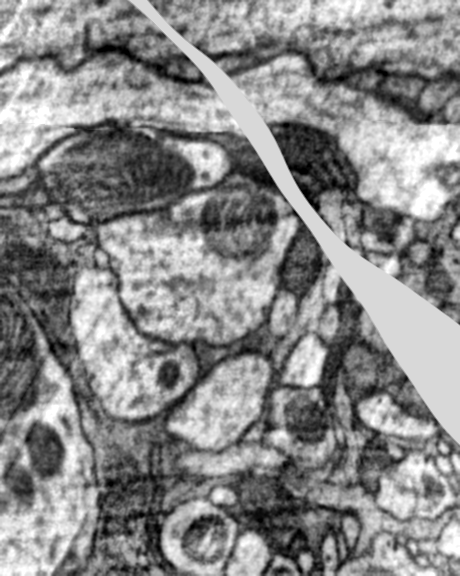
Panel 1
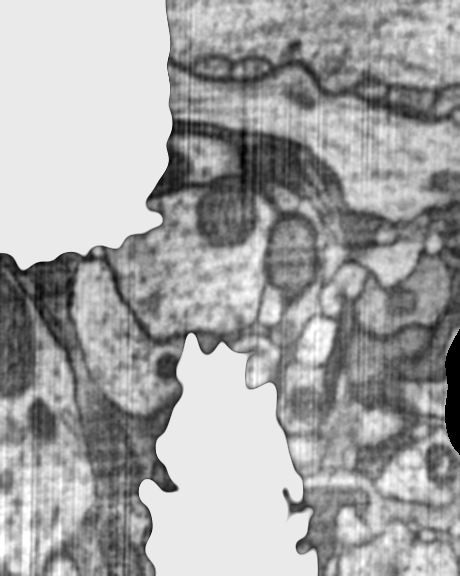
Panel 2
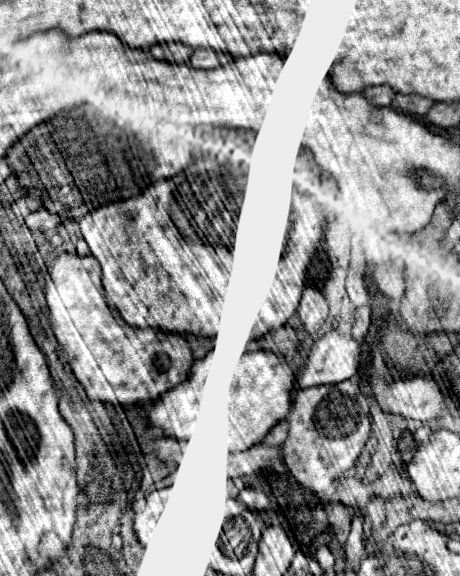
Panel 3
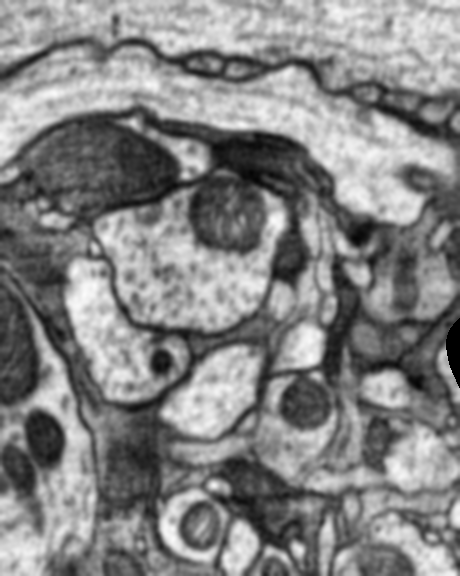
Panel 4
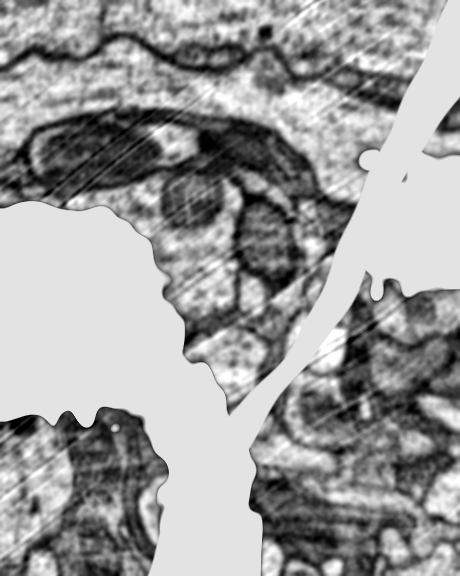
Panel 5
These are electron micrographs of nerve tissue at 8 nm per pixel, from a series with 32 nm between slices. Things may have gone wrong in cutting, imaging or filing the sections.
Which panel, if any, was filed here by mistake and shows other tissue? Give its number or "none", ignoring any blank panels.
none

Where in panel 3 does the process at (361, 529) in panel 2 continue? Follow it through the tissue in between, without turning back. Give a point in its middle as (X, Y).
(375, 508)

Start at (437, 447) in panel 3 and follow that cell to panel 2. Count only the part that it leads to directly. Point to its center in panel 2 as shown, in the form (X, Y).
(413, 475)

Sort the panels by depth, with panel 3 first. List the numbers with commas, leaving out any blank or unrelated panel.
3, 4, 1, 5, 2

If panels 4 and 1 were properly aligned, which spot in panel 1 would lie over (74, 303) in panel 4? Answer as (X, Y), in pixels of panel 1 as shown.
(78, 315)

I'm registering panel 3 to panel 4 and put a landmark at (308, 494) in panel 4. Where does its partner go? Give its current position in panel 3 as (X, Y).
(337, 504)

